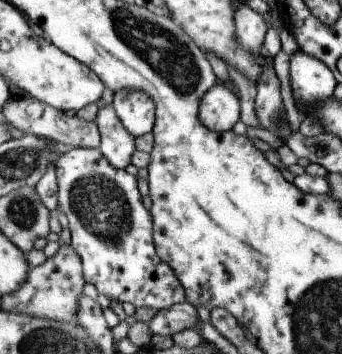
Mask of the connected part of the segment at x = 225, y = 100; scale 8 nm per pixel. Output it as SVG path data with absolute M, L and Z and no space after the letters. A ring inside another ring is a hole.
M221 82L214 83L198 102L197 117L208 130L223 133L239 120L238 99Z

